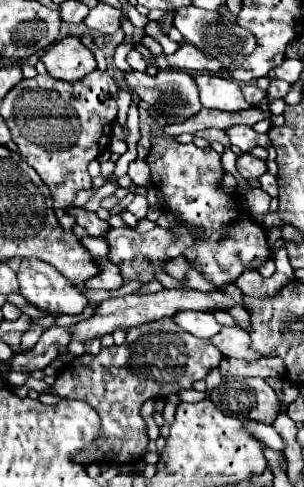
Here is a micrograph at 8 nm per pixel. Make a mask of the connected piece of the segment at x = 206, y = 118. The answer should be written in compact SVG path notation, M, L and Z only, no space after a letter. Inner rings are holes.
M202 108L196 116L180 122L180 124L170 124L164 126L164 132L168 136L178 136L184 132L196 134L198 130L208 130L208 128L230 128L234 124L244 124L244 126L254 126L256 122L270 118L270 112L262 112L260 108L250 108L242 112L222 112L222 110L206 110ZM256 120L256 122L250 122Z

